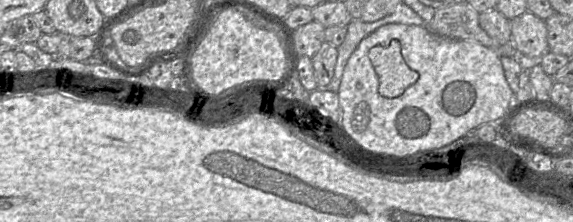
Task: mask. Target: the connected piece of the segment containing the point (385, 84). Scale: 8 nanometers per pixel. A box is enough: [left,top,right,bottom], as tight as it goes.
[368,40,419,97]

